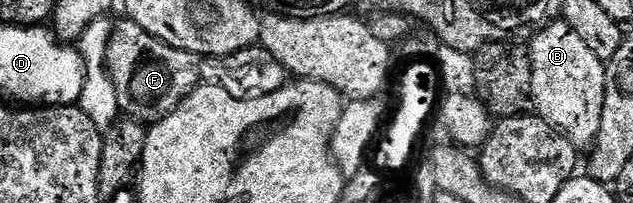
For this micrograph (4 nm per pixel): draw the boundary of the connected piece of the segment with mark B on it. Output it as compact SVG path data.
M562 20L540 30L529 44L529 53L533 72L531 99L538 117L559 130L576 149L588 149L600 132L607 83L606 63Z

